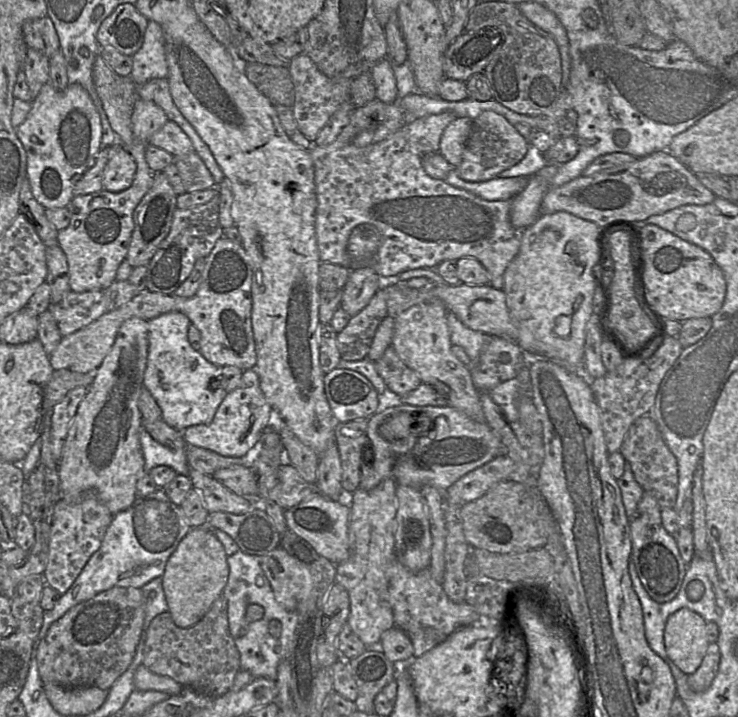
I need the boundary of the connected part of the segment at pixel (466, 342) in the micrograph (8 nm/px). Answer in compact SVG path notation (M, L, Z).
M448 312L447 323L448 323L448 328L450 332L450 340L451 340L452 345L462 347L464 351L466 352L466 354L471 359L472 365L476 364L478 362L482 348L485 346L485 344L489 340L489 337L494 337L494 336L489 336L489 335L483 334L478 331L474 331L466 327L453 313Z

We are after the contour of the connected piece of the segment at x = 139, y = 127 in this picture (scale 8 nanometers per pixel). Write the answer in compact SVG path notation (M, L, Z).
M140 98L136 100L132 115L132 131L140 142L148 144L151 136L167 122L165 112L155 103Z

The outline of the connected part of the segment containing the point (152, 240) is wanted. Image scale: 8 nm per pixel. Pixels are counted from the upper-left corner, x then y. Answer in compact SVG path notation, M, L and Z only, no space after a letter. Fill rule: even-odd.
M163 172L153 174L153 184L133 212L134 228L126 259L132 268L147 266L160 243L168 235L177 203L171 184Z

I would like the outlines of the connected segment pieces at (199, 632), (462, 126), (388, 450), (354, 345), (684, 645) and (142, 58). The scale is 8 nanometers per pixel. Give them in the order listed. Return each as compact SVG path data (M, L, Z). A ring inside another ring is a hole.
M221 594L204 617L188 628L178 627L169 611L157 615L146 633L143 665L198 693L217 697L228 692L240 671L240 654L229 631L227 608L227 600Z
M455 118L444 130L439 152L454 168L460 165L465 144L472 132L473 120Z
M390 401L368 418L367 437L372 449L366 452L362 466L359 488L364 490L371 490L386 478L392 477L397 485L419 489L430 485L443 492L497 455L507 455L506 447L487 423L476 422L450 406L413 406L401 401ZM401 412L412 415L412 430L404 439L388 441L383 437L381 426Z
M381 288L367 307L351 317L348 325L337 334L341 359L360 361L367 358L377 328L387 316L387 289Z
M681 608L666 621L664 644L668 658L684 673L694 673L708 648L707 622L696 612Z
M149 21L141 48L132 56L131 79L142 85L152 79L168 77L168 64L165 53L165 40L161 26Z

